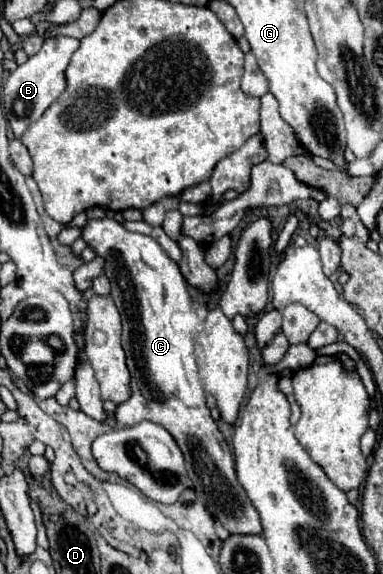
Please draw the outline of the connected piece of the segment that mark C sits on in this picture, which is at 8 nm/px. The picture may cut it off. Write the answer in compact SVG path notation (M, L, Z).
M109 217L87 219L81 237L97 257L105 259L111 297L123 319L123 349L131 371L133 395L117 407L117 421L121 425L153 421L165 427L185 455L193 491L203 499L205 509L221 521L231 535L261 535L263 531L257 509L249 503L245 489L237 481L233 453L205 405L193 335L177 333L171 325L175 313L193 311L193 301L177 263L169 259L153 237L127 231L121 223Z

